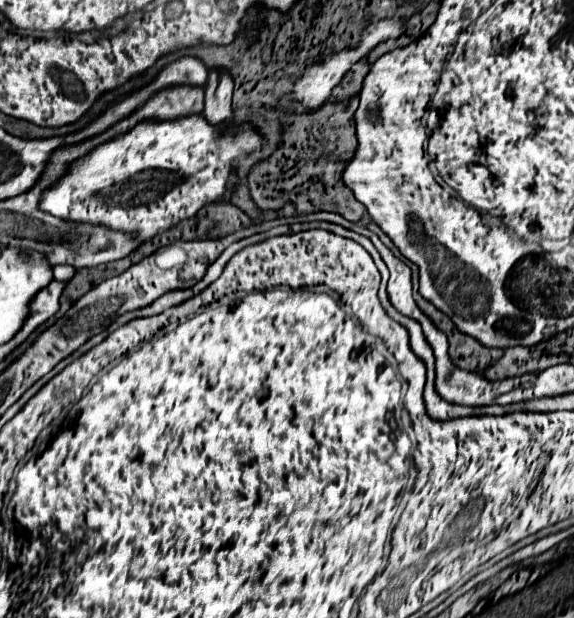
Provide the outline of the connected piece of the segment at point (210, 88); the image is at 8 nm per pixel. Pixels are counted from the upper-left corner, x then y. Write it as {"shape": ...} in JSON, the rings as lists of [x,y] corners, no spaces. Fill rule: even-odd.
{"shape":[[[210,72],[204,100],[204,116],[212,124],[222,124],[222,120],[232,118],[232,88],[234,82],[226,72]]]}

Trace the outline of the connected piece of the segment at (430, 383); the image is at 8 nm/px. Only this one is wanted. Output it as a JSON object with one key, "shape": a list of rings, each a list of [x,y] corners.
{"shape":[[[426,364],[426,388],[424,388],[424,404],[426,414],[434,420],[454,420],[464,416],[480,416],[478,408],[470,406],[456,406],[450,402],[444,402],[436,390],[434,390],[434,364]]]}

